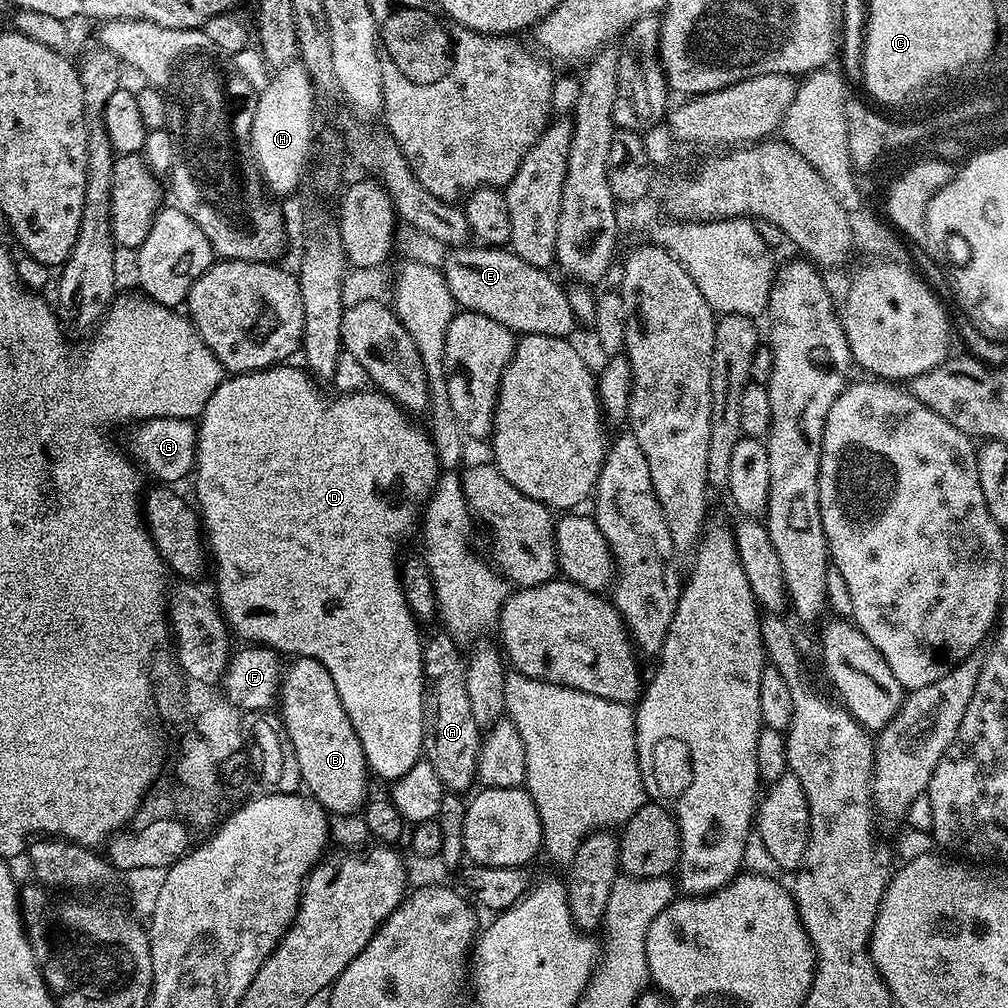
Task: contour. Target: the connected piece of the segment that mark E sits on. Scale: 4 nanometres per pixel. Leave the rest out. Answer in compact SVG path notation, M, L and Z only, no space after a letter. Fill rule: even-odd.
M469 242L447 249L448 257L442 263L444 281L450 290L452 299L461 309L486 314L486 318L494 318L494 322L502 322L514 334L547 334L547 336L571 337L572 327L577 327L574 310L570 308L565 285L559 284L551 275L551 271L530 266L530 262L522 262L516 253L504 246L489 246L479 242Z

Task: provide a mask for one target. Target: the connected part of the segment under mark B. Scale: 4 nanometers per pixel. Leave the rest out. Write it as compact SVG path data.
M298 656L291 663L280 677L278 715L284 721L290 742L294 742L303 787L329 814L359 813L368 796L370 773L362 742L358 734L354 734L354 726L342 706L342 698L338 698L338 690L334 690L334 678L330 678L326 666L314 658Z

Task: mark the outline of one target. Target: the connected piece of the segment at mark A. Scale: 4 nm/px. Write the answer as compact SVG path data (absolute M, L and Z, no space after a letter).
M440 630L423 643L423 738L424 756L447 791L462 794L476 782L477 754L482 730L471 713L467 697L465 659L459 645Z

